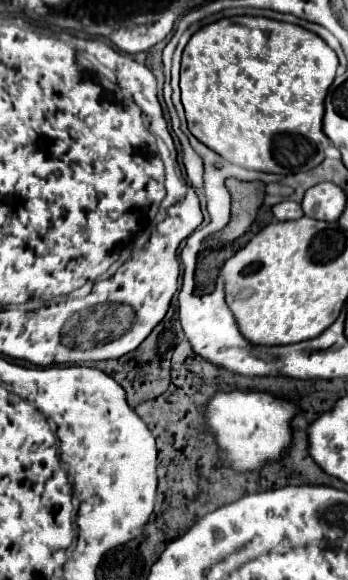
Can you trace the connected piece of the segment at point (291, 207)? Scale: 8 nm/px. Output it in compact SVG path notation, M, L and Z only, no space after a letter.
M284 200L284 202L276 204L276 206L272 208L272 212L274 212L274 216L276 216L278 220L296 220L296 218L304 216L300 204L298 204L298 202L290 202L290 200Z

